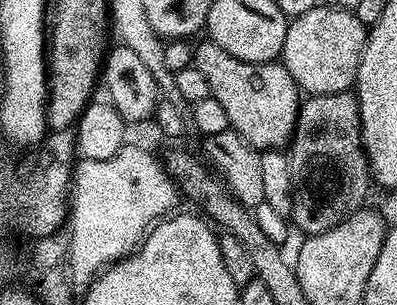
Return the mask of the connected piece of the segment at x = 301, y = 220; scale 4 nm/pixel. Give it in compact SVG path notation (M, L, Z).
M352 91L339 94L309 96L302 103L297 116L297 128L291 141L293 161L293 215L292 223L305 231L306 237L318 236L343 222L352 212L358 211L369 192L371 173L365 157L365 145L361 142L361 107Z

